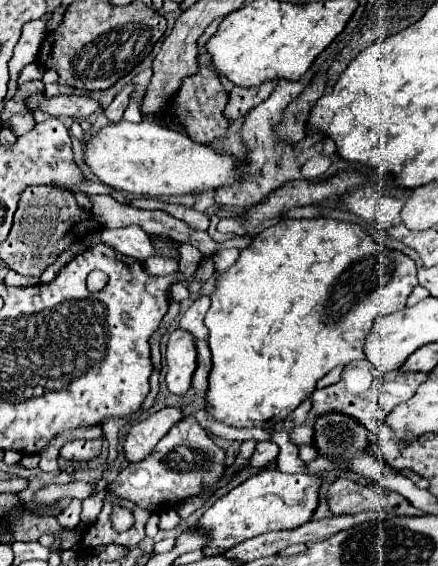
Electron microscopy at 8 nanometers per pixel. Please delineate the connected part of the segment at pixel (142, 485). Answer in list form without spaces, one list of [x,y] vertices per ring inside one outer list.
[[[186,415],[160,439],[150,457],[130,463],[126,469],[122,469],[118,479],[110,483],[110,489],[114,489],[118,497],[126,497],[142,509],[164,513],[184,499],[200,495],[206,483],[218,481],[226,469],[224,459],[226,451],[214,443],[214,439],[200,427],[194,415]]]

